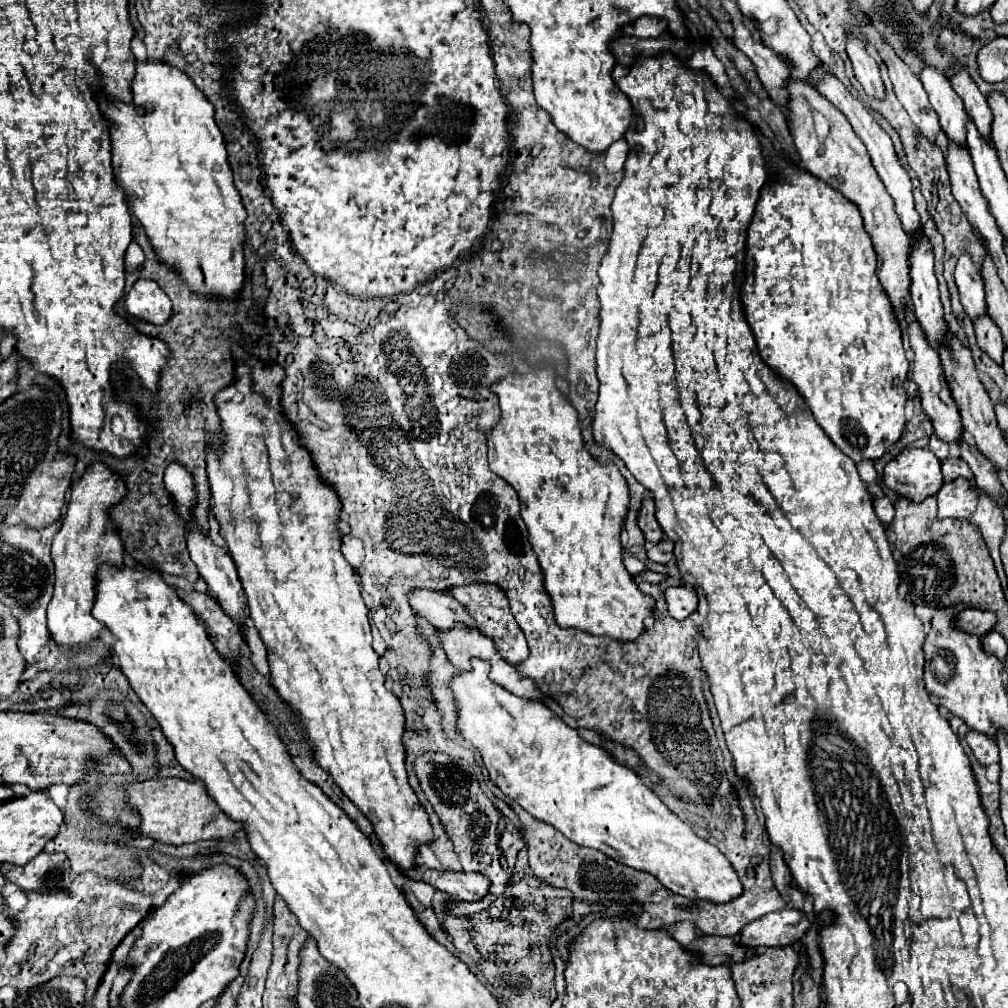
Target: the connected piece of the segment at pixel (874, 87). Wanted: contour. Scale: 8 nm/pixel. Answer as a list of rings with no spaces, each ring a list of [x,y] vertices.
[[[848,35],[848,37],[846,37],[846,53],[848,53],[850,61],[852,61],[854,75],[856,75],[856,79],[862,83],[864,91],[866,91],[870,97],[882,99],[882,95],[884,95],[884,85],[882,85],[882,79],[880,79],[878,63],[866,53],[862,41],[854,39],[854,35]]]

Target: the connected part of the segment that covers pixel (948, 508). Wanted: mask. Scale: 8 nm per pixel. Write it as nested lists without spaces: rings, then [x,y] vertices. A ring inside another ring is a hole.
[[[960,477],[954,483],[944,483],[936,493],[938,497],[938,517],[946,519],[968,519],[978,505],[980,491],[970,485],[968,479]]]

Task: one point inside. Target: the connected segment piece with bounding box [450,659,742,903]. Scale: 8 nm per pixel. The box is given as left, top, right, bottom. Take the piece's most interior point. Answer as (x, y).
(531, 754)

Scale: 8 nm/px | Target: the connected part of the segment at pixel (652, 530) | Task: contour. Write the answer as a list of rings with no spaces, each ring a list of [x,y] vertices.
[[[652,497],[642,499],[640,513],[638,513],[638,527],[642,529],[646,541],[650,541],[650,543],[658,543],[664,539],[664,533],[654,517],[654,499]]]

